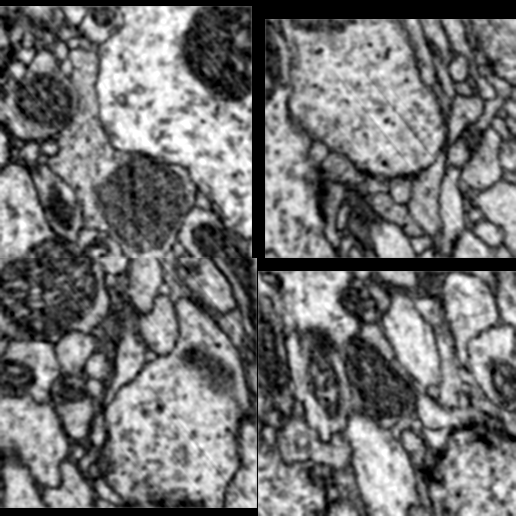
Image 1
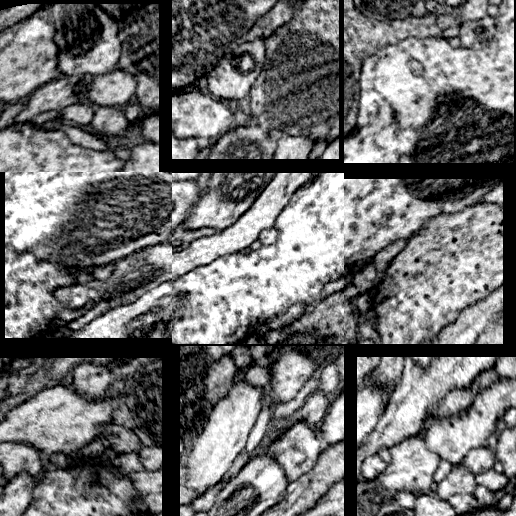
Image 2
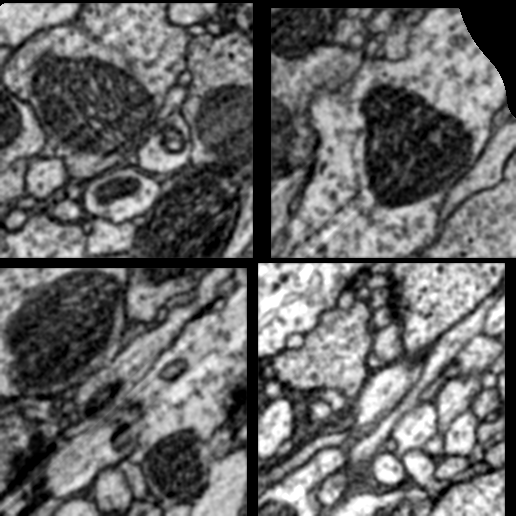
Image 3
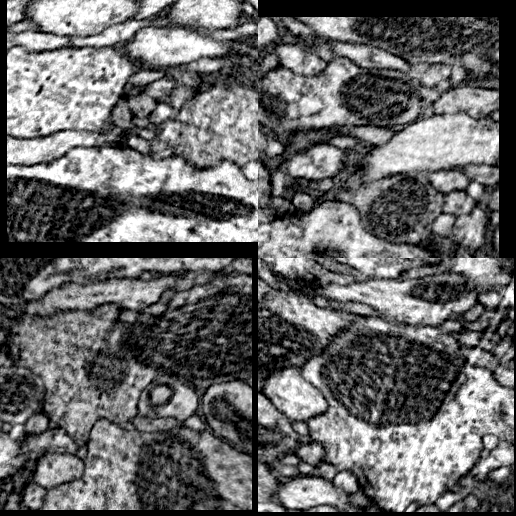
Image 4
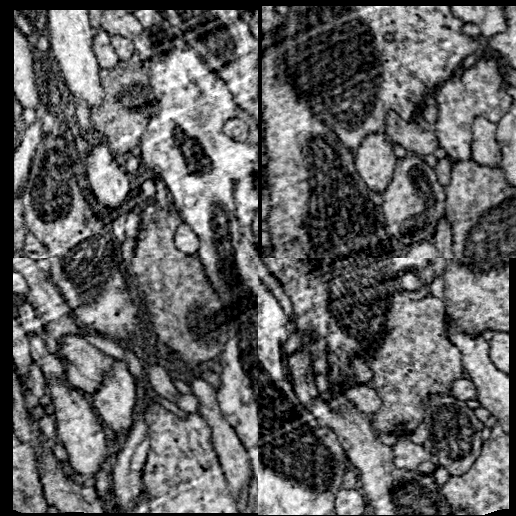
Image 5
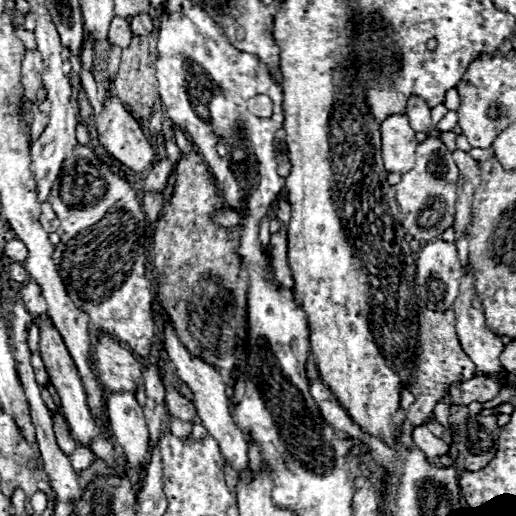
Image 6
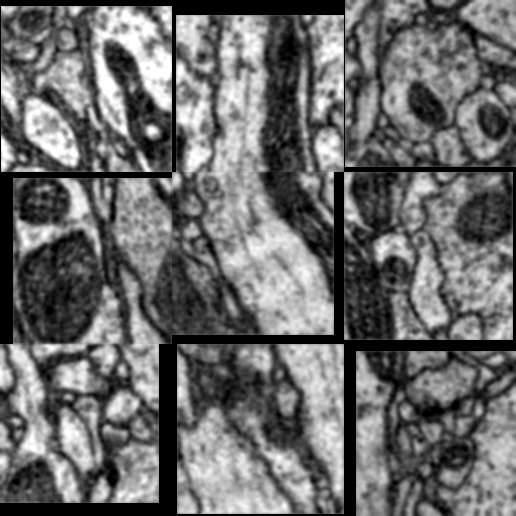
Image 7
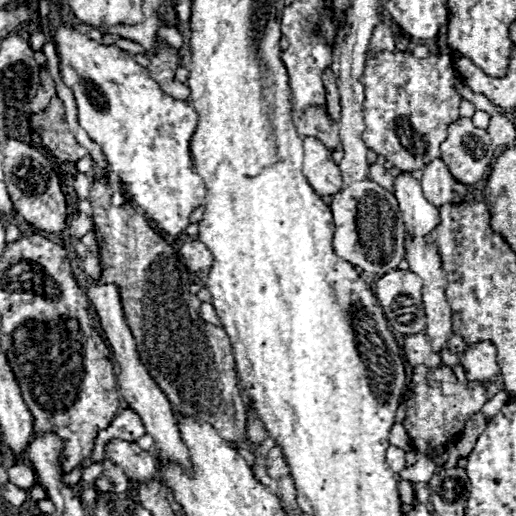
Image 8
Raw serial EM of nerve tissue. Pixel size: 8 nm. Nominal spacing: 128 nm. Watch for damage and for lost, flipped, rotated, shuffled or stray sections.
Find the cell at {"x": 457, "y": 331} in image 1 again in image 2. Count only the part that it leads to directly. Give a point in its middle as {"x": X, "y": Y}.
{"x": 299, "y": 449}

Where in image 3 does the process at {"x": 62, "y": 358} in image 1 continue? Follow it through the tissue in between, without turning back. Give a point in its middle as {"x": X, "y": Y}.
{"x": 44, "y": 176}

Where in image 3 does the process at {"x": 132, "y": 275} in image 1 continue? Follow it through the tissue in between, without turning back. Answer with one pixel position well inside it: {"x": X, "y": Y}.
{"x": 119, "y": 195}

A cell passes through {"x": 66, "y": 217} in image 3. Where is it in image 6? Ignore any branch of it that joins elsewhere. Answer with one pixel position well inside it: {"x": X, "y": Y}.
{"x": 418, "y": 111}

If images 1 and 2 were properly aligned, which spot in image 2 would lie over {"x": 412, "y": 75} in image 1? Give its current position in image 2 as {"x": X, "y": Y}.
{"x": 465, "y": 312}

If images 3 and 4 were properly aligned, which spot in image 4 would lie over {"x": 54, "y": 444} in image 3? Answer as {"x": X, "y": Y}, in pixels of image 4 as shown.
{"x": 474, "y": 311}

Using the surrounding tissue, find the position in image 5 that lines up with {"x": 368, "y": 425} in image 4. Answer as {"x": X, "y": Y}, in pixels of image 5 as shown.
{"x": 385, "y": 93}

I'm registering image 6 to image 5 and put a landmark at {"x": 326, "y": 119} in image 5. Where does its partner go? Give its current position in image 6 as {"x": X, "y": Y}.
{"x": 356, "y": 112}

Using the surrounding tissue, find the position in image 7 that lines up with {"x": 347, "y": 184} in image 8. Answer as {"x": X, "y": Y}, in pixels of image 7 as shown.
{"x": 351, "y": 145}

